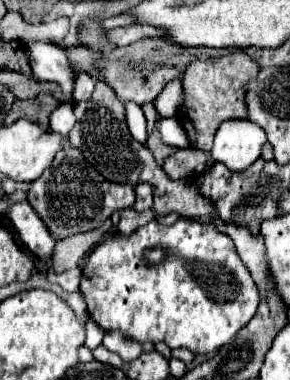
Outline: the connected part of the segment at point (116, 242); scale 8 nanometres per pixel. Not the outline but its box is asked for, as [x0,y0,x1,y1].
[81,219,261,355]

